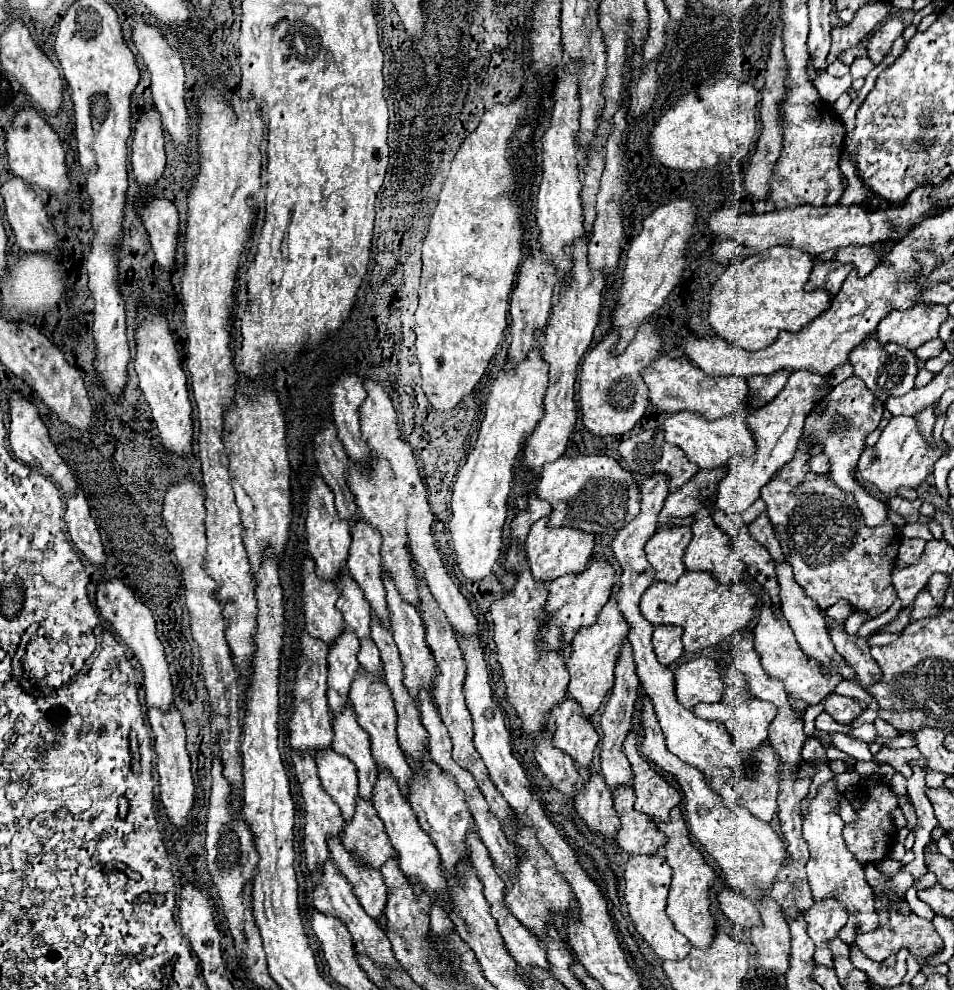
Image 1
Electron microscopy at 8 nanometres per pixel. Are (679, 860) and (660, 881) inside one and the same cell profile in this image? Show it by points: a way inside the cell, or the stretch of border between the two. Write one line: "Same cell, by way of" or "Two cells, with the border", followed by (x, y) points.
Two cells, with the border (662, 852), (672, 868), (666, 913), (670, 921), (672, 921), (674, 929), (686, 937), (691, 943), (691, 947)

